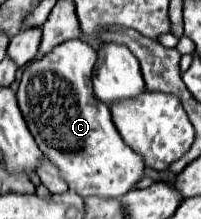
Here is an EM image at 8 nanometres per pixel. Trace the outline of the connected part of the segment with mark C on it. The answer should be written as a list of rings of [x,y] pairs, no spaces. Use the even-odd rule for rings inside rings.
[[[71,39],[61,43],[49,55],[45,55],[45,59],[25,67],[25,73],[17,91],[17,101],[23,113],[23,119],[33,139],[37,141],[39,149],[59,169],[61,177],[69,183],[71,189],[75,189],[81,197],[89,197],[89,195],[121,197],[129,189],[133,189],[133,185],[141,179],[145,171],[145,161],[143,157],[133,153],[129,145],[123,143],[115,123],[111,121],[109,107],[101,103],[99,99],[95,99],[91,89],[91,75],[93,75],[95,61],[97,61],[97,53],[93,47],[89,47],[89,43],[81,39]]]

